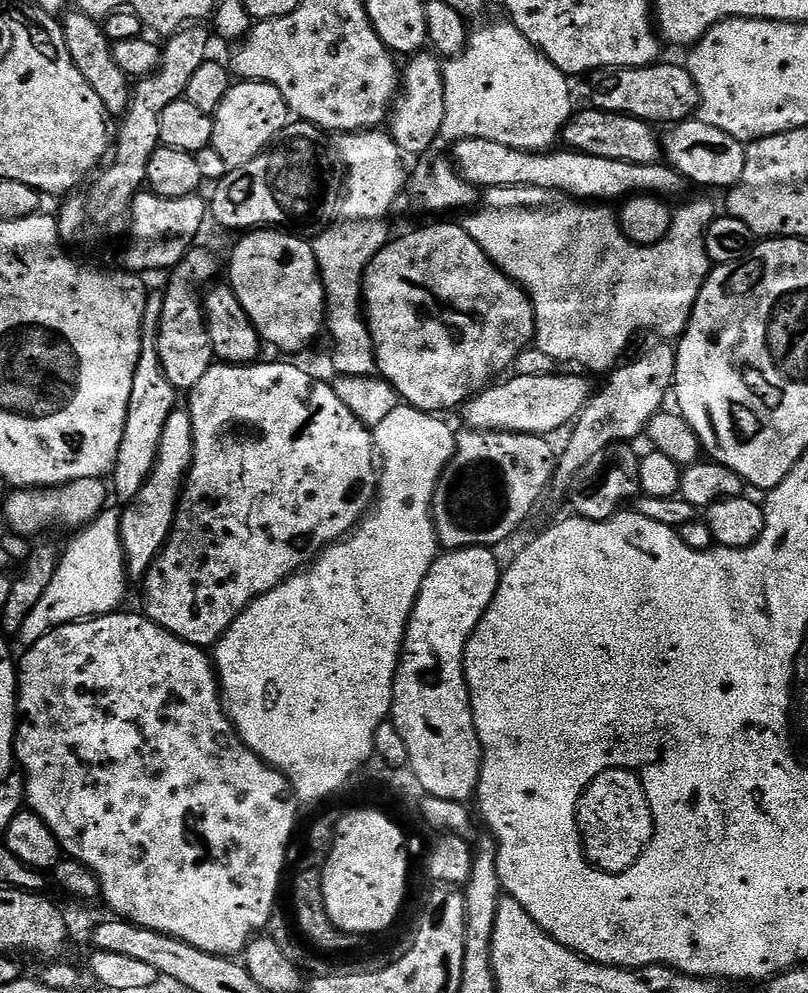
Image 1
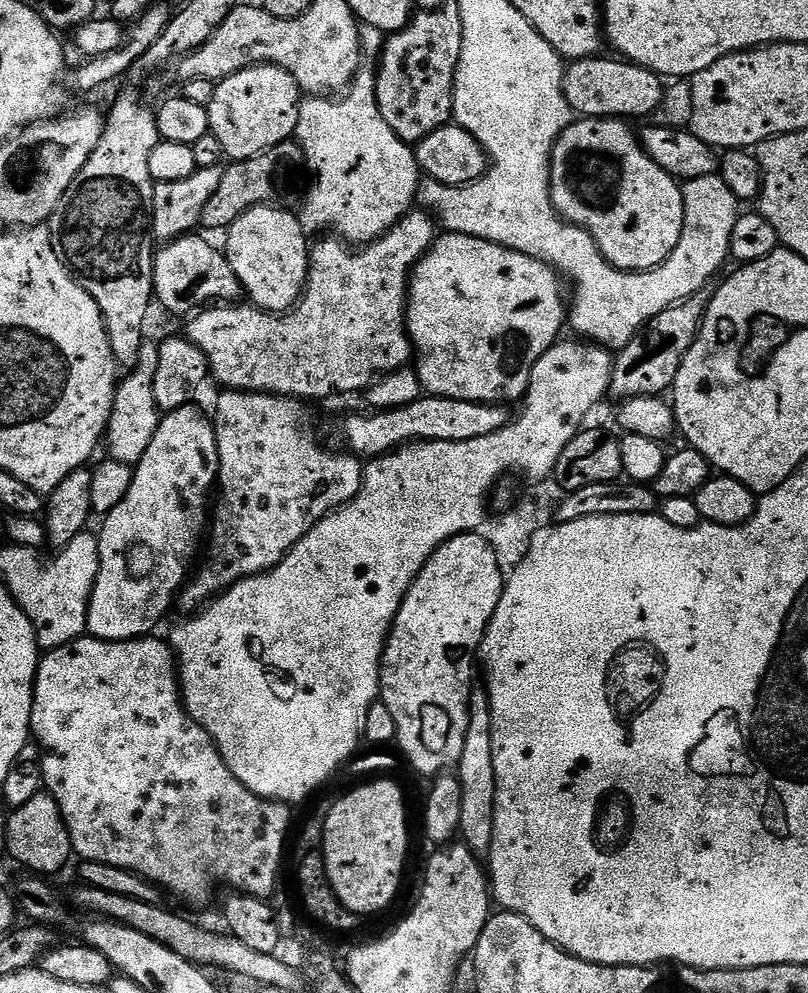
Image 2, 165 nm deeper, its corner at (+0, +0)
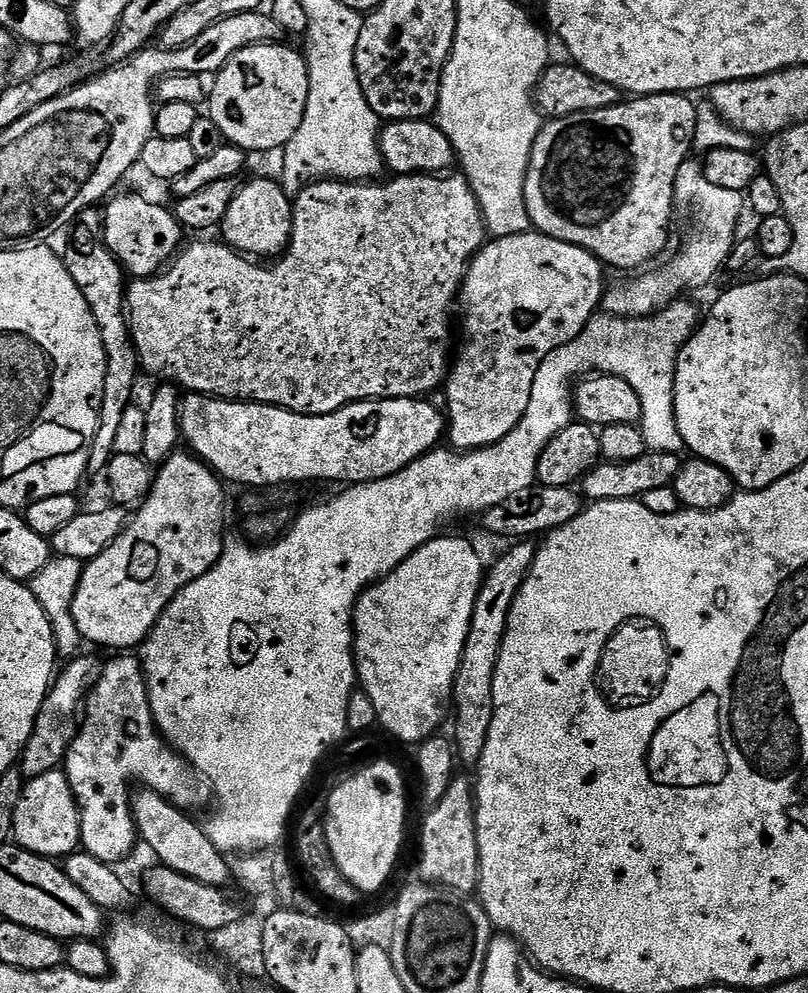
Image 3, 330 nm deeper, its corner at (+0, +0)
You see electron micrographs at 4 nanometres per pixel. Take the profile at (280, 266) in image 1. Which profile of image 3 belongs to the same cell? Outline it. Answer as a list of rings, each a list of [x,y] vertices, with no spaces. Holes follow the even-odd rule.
[[[275,179],[250,181],[237,191],[226,210],[223,243],[249,258],[279,257],[292,241],[292,206],[293,201]]]

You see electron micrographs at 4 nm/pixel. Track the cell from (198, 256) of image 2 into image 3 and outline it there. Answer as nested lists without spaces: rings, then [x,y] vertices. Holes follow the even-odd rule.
[[[132,192],[125,196],[113,195],[107,204],[108,209],[103,209],[102,212],[104,241],[117,260],[124,265],[129,277],[147,278],[157,275],[185,243],[186,229],[180,224],[175,211],[168,209],[167,212],[162,205],[151,204],[146,197],[135,196]]]

